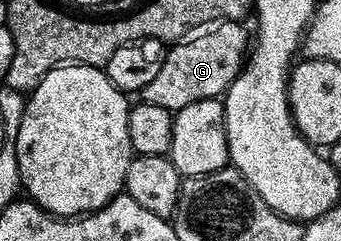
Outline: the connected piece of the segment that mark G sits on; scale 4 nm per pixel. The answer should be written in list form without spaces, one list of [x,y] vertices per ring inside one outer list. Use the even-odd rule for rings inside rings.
[[[219,20],[213,27],[171,44],[160,72],[140,91],[141,100],[177,111],[200,99],[221,98],[240,75],[252,45],[251,34],[246,34],[244,26],[242,21]]]

